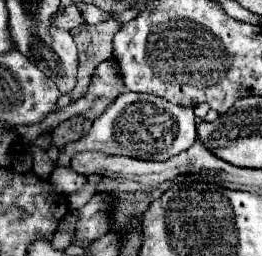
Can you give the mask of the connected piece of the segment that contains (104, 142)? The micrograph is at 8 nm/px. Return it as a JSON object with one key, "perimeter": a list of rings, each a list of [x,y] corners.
{"perimeter":[[[121,93],[109,109],[93,121],[91,131],[75,143],[69,143],[60,151],[57,166],[69,166],[70,161],[79,151],[99,151],[105,155],[127,155],[143,161],[167,161],[189,147],[197,139],[195,133],[195,115],[191,107],[173,105],[155,95],[143,93]]]}

